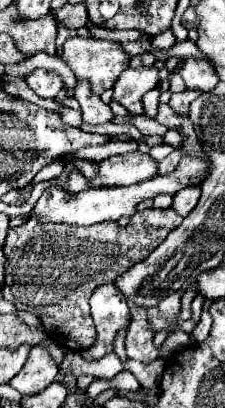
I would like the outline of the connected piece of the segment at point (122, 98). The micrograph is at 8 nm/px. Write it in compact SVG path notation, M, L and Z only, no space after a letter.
M137 67L123 71L123 77L113 87L113 101L123 105L129 115L143 115L143 95L159 85L159 71L155 67Z

